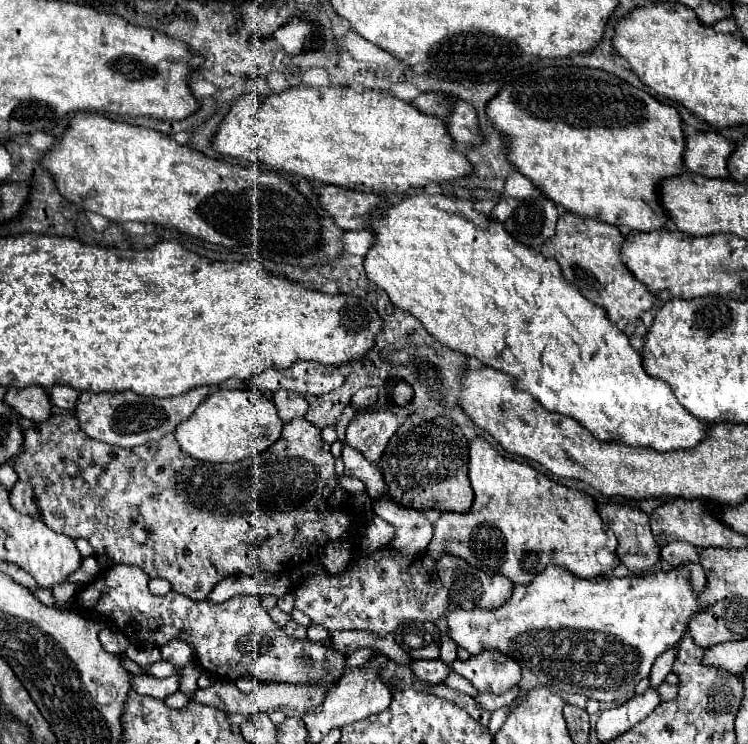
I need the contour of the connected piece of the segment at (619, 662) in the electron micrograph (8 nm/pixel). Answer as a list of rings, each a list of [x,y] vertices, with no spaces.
[[[656,563],[652,569],[646,569],[646,573],[640,573],[640,575],[630,573],[629,577],[622,577],[622,579],[610,577],[610,579],[594,579],[594,581],[574,577],[572,573],[568,573],[568,571],[562,569],[562,567],[548,565],[542,573],[538,573],[538,575],[534,577],[532,583],[528,583],[528,585],[516,585],[516,587],[514,587],[514,593],[512,593],[512,597],[510,597],[510,601],[508,601],[504,607],[496,609],[496,611],[480,611],[480,609],[474,609],[474,611],[454,609],[454,611],[450,611],[448,617],[446,617],[446,619],[448,619],[448,625],[450,625],[450,627],[448,627],[448,629],[450,629],[448,633],[450,633],[450,637],[456,641],[456,645],[464,647],[464,649],[466,649],[468,653],[472,653],[472,655],[474,655],[474,653],[480,653],[480,651],[486,649],[486,647],[488,647],[488,649],[498,649],[498,651],[510,655],[512,659],[516,659],[516,661],[520,663],[520,667],[530,669],[530,671],[540,679],[540,683],[544,683],[546,687],[550,687],[550,689],[554,689],[554,691],[558,689],[558,691],[562,691],[562,693],[580,693],[580,695],[592,697],[592,699],[596,699],[596,701],[600,701],[600,703],[612,703],[612,701],[616,701],[616,699],[620,699],[620,697],[622,697],[622,699],[628,697],[628,695],[634,691],[634,687],[636,687],[642,679],[646,679],[646,677],[650,675],[650,667],[652,667],[654,659],[656,659],[658,655],[662,655],[664,651],[668,651],[670,647],[674,647],[674,645],[678,643],[678,639],[686,633],[690,619],[694,619],[698,613],[706,611],[706,609],[700,605],[700,593],[706,589],[706,575],[704,575],[704,569],[702,569],[700,563],[684,563],[684,565],[674,567],[674,569],[668,571],[668,573],[664,573],[664,571],[660,571],[660,569],[656,568],[657,564],[658,563]]]

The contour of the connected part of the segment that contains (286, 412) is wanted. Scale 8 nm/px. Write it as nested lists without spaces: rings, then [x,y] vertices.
[[[280,389],[272,395],[272,399],[274,399],[274,405],[278,409],[278,417],[286,423],[296,419],[296,417],[304,417],[308,411],[308,401],[298,391]]]

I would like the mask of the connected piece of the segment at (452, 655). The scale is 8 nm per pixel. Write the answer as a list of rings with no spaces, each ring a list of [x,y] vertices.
[[[446,635],[440,637],[440,659],[442,659],[444,663],[448,663],[448,665],[456,659],[456,645],[454,645],[454,641],[450,641],[450,637],[446,637]]]

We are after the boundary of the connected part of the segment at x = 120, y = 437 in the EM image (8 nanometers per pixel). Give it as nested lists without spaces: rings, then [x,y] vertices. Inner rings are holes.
[[[200,387],[200,389],[192,389],[178,397],[170,397],[170,399],[144,397],[144,395],[136,395],[132,391],[120,391],[120,393],[84,391],[78,397],[74,415],[78,419],[80,429],[86,435],[90,435],[92,439],[98,439],[98,441],[104,441],[110,445],[118,445],[118,447],[136,447],[136,445],[144,445],[148,441],[156,441],[156,439],[164,437],[166,433],[172,433],[180,421],[190,417],[190,413],[208,395],[208,391],[210,389]]]

